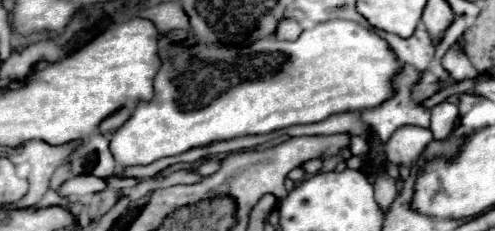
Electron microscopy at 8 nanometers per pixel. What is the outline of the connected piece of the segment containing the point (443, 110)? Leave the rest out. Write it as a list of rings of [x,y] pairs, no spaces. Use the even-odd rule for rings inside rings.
[[[450,102],[436,104],[432,108],[432,124],[430,124],[434,140],[446,140],[452,134],[456,120],[458,120],[458,106],[456,104],[450,104]]]

